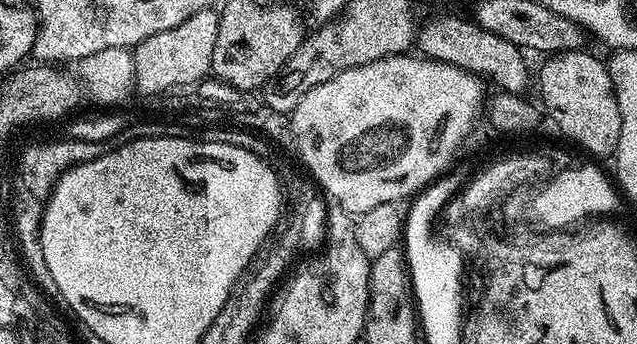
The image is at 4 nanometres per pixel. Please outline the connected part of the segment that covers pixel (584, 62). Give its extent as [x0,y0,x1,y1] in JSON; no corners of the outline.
[539,51,621,158]

